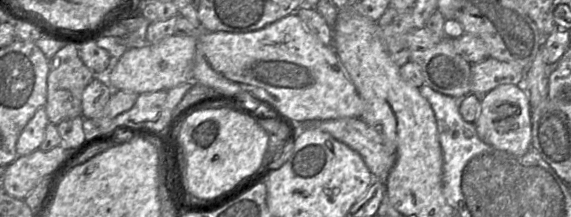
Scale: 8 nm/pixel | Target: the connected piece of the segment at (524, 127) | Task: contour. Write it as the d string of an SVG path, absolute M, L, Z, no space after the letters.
M501 85L481 95L480 110L474 124L479 138L496 149L523 155L531 148L531 107L527 94L517 85Z

